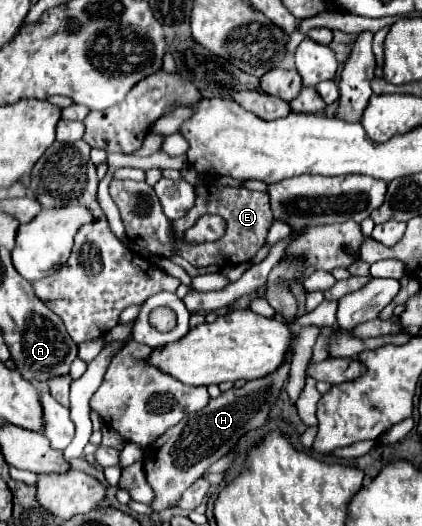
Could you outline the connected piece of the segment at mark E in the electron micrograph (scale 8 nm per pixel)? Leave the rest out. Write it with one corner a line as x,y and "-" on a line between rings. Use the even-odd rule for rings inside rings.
197,185
195,193
197,193
195,207
179,221
173,221
175,235
181,237
185,229
189,229
201,215
207,215
207,213
213,213
213,215
219,213
227,221
227,231
215,243
201,243
201,245
179,243
179,255
183,259
187,259
193,267
207,267
207,265
229,267
229,265
239,265
239,263
253,259
255,253
263,247
267,233
269,233
269,227
273,223
267,193
251,191
247,187
237,189
237,187
223,187
223,185

